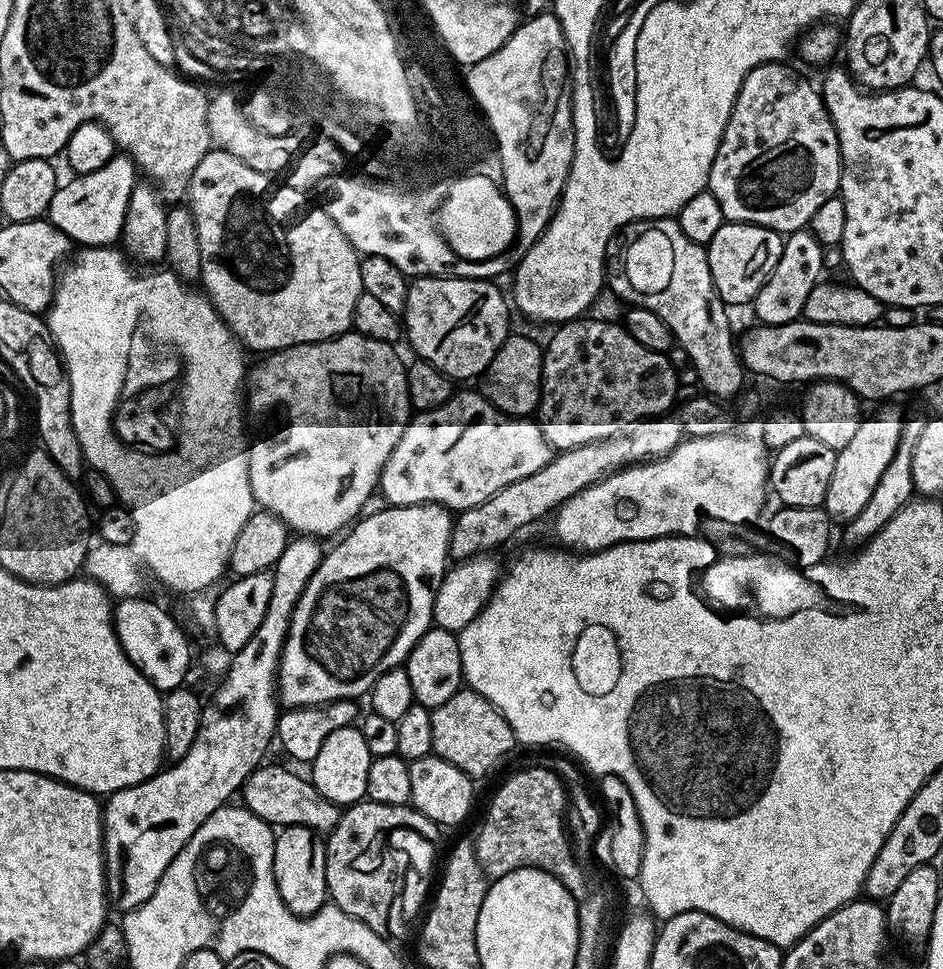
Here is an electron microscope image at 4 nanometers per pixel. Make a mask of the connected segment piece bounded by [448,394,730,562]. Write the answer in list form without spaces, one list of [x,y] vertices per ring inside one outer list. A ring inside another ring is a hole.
[[[699,394],[693,400],[681,403],[680,420],[676,414],[656,416],[652,420],[639,420],[632,425],[627,434],[611,436],[605,440],[583,444],[577,448],[561,451],[538,474],[529,474],[526,478],[518,478],[518,482],[510,482],[498,494],[486,498],[478,506],[459,513],[452,521],[452,533],[448,543],[448,554],[453,561],[471,560],[472,557],[491,553],[492,548],[504,544],[515,532],[523,530],[527,524],[535,520],[551,517],[556,509],[567,500],[574,498],[586,486],[597,484],[606,476],[613,476],[622,468],[631,464],[646,464],[670,454],[686,437],[717,436],[729,431],[728,412],[721,401],[707,395]]]

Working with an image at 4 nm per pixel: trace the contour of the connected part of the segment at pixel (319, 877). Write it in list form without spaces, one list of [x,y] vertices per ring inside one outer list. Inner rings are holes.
[[[289,824],[276,832],[274,882],[278,886],[278,894],[282,894],[282,902],[286,902],[295,916],[312,916],[329,899],[325,847],[325,841],[306,826]]]

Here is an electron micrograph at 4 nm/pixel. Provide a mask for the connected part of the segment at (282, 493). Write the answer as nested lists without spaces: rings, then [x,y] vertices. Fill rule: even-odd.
[[[349,330],[343,336],[319,340],[317,344],[299,344],[293,348],[281,348],[278,352],[265,355],[261,359],[264,361],[253,372],[251,369],[250,387],[246,392],[246,408],[251,416],[251,427],[253,424],[256,428],[264,428],[264,437],[256,441],[253,439],[248,449],[248,473],[252,498],[263,511],[275,514],[293,533],[325,538],[324,536],[338,531],[339,528],[347,529],[365,511],[364,503],[371,498],[372,492],[374,496],[377,491],[386,458],[390,458],[394,446],[398,446],[398,438],[402,438],[402,430],[406,430],[410,419],[406,364],[405,361],[400,361],[400,356],[394,349],[396,348],[391,343],[384,343],[364,336],[358,331]]]

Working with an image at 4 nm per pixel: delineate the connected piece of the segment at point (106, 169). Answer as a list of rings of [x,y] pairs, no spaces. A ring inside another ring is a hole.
[[[117,152],[98,170],[81,173],[71,177],[67,184],[61,183],[55,190],[52,204],[48,208],[46,216],[50,224],[70,237],[81,247],[102,248],[115,245],[123,235],[126,208],[129,205],[130,194],[133,193],[133,186],[138,182],[138,169],[136,164],[127,153]]]

